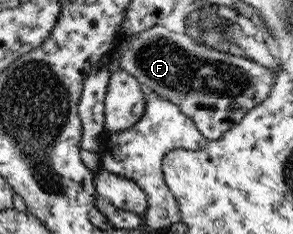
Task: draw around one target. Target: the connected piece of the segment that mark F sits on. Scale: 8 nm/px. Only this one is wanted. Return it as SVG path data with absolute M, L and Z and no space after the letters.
M161 23L138 32L129 42L120 46L117 60L118 68L136 77L144 91L156 92L161 98L176 104L185 116L191 117L193 124L207 142L220 138L225 131L239 123L248 111L264 102L276 82L276 73L255 61L241 58L235 53L217 52L212 48L197 44L186 33L171 32Z

